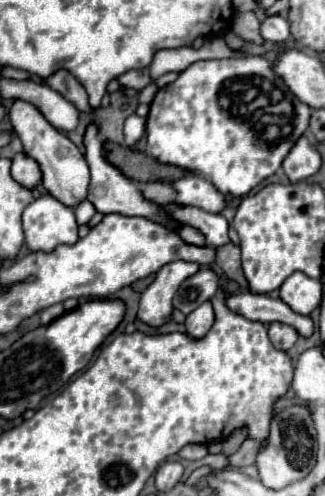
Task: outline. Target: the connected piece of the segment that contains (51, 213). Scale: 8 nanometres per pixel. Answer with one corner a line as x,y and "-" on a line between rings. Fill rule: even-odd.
51,194
39,196
23,212
25,244
33,252
51,252
61,244
77,242
77,222
73,208
67,208

